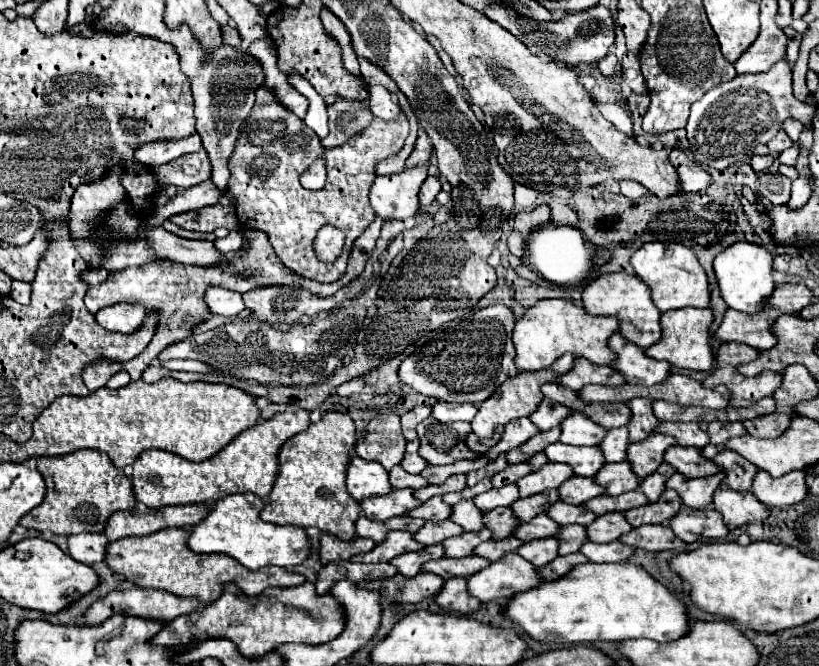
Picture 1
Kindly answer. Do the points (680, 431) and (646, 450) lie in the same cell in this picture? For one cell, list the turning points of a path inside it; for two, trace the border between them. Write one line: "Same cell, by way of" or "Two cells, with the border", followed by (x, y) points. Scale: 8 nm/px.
Two cells, with the border (655, 432), (662, 433), (671, 436), (672, 438), (675, 438), (676, 444)

